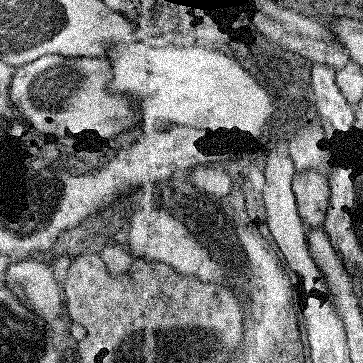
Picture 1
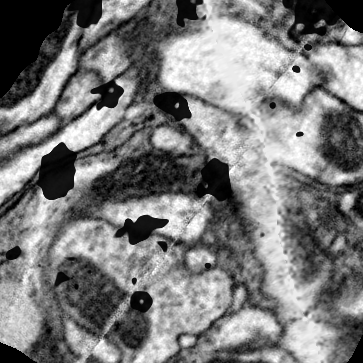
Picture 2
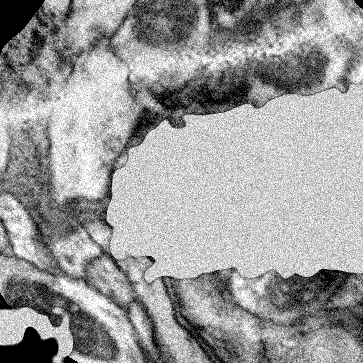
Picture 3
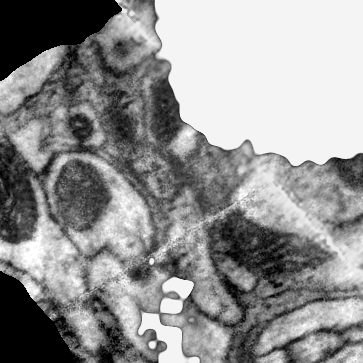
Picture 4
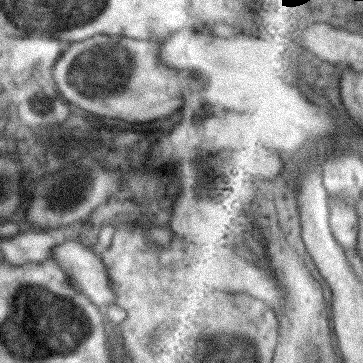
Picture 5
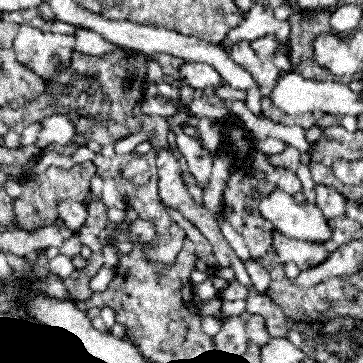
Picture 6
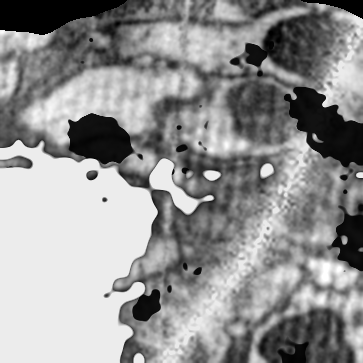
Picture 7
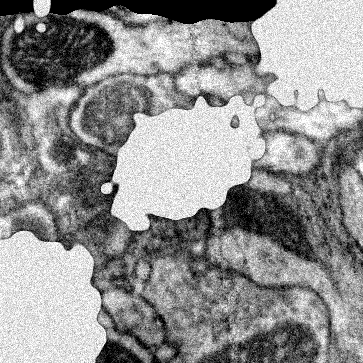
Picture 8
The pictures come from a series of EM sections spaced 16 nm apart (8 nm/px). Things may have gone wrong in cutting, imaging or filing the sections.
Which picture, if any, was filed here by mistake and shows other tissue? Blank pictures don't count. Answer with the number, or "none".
6

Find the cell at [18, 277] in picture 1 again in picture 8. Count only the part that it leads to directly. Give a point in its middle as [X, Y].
[138, 319]

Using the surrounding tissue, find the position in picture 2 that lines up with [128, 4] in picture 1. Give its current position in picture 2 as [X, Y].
[336, 31]

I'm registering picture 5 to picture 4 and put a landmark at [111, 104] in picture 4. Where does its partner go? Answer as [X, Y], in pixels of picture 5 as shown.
[37, 144]

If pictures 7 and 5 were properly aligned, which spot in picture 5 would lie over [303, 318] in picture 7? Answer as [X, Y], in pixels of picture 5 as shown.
[53, 296]

